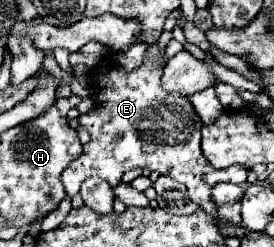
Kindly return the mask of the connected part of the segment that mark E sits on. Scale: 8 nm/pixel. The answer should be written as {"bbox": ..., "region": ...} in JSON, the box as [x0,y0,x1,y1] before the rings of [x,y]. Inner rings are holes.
{"bbox":[62,50,247,216],"region":[[[164,50],[156,56],[156,60],[150,60],[148,54],[144,54],[142,64],[132,72],[112,66],[110,72],[96,78],[96,88],[92,94],[94,106],[90,112],[78,118],[80,124],[90,132],[92,140],[84,144],[84,154],[76,158],[62,174],[68,196],[78,194],[80,184],[90,176],[100,176],[114,188],[126,170],[150,168],[186,184],[190,200],[198,202],[202,210],[208,210],[208,214],[214,216],[214,204],[210,202],[212,186],[229,181],[237,185],[247,180],[246,168],[232,165],[218,169],[204,158],[200,148],[202,120],[198,118],[190,98],[176,92],[166,92],[162,88],[160,78],[166,62],[168,58]]]}

